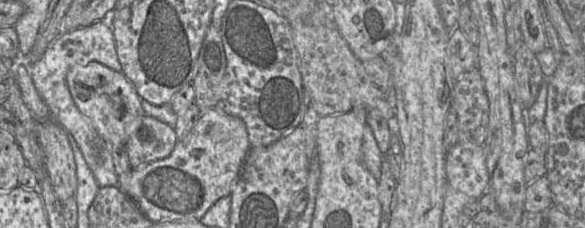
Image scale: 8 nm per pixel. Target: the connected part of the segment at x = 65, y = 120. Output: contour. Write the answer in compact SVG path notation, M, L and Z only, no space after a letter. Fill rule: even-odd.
M100 20L58 36L47 47L42 58L31 65L30 74L37 92L49 107L52 119L74 137L99 187L119 187L110 146L79 111L66 84L66 75L72 66L86 65L91 61L97 61L117 72L123 72L116 52L113 29Z

